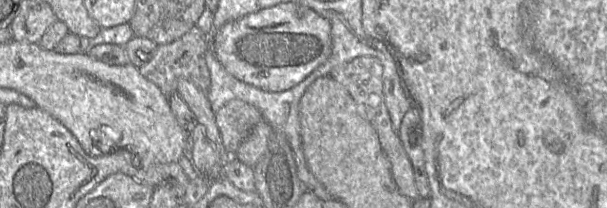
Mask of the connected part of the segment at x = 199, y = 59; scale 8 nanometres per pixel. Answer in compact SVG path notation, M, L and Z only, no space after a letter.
M196 25L181 38L169 44L159 45L150 62L139 68L139 70L167 98L177 93L178 81L180 79L191 81L207 95L211 83L210 72L206 63L206 53L208 50L209 36Z

